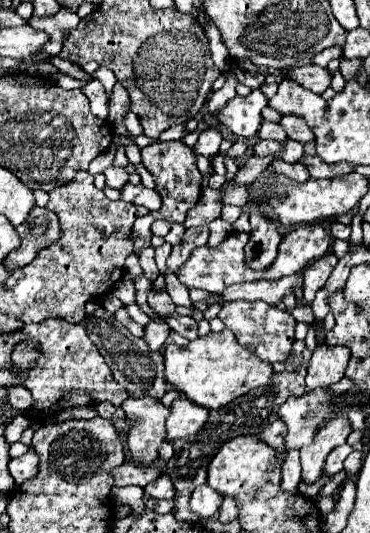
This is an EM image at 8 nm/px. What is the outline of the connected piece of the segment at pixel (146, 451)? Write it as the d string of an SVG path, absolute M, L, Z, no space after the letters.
M130 397L122 403L122 409L126 415L132 415L132 419L138 419L138 425L128 431L128 449L134 463L152 467L154 461L158 461L160 445L166 439L164 423L170 409L152 397Z

